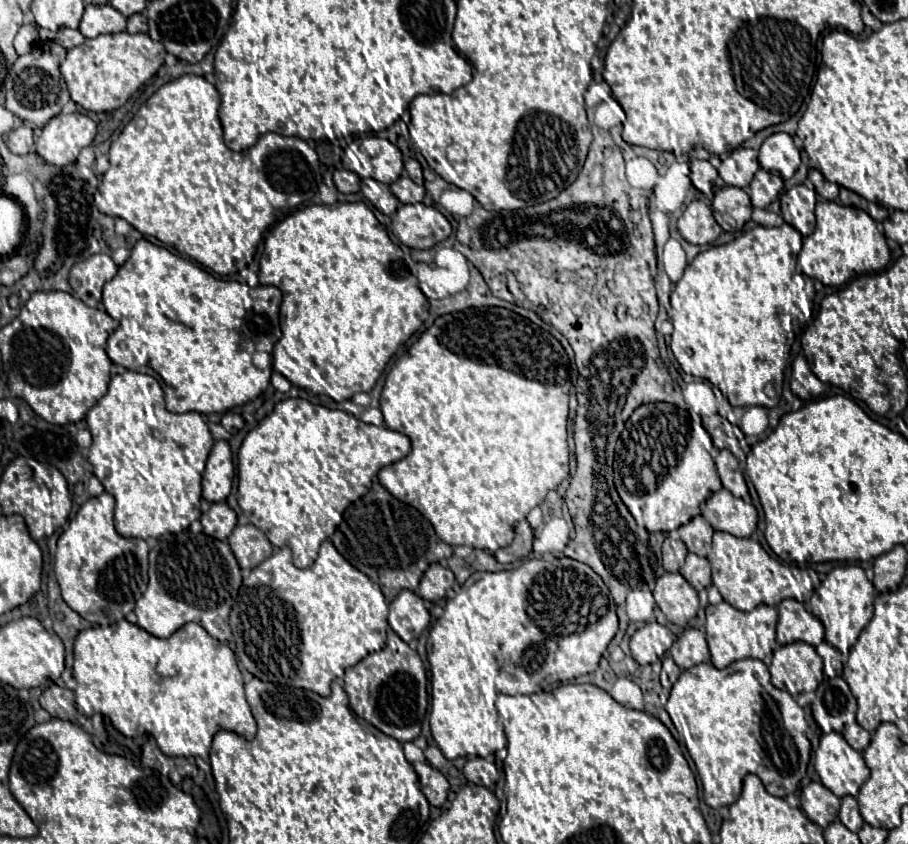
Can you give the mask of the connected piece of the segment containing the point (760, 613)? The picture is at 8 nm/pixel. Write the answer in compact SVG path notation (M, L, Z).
M720 602L716 606L708 606L706 614L706 640L712 654L712 664L716 668L726 668L728 664L742 658L758 658L766 666L772 660L772 654L780 645L776 641L776 620L778 612L774 606L760 604L752 612L740 612L732 608L728 602Z

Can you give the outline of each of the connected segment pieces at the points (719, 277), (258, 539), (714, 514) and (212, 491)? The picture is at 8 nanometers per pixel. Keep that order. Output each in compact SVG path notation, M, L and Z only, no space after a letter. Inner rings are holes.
M782 224L780 228L756 226L728 244L700 252L684 270L684 276L680 278L680 282L676 282L672 290L670 300L674 332L670 348L680 368L686 374L708 380L710 384L720 388L720 392L733 407L776 408L780 402L780 390L784 382L782 372L789 360L792 342L786 332L792 332L792 319L799 321L800 329L812 319L815 295L813 280L796 272L796 258L800 254L800 248L802 236L790 224ZM768 384L774 388L770 396L766 394Z
M252 524L236 526L228 538L228 544L242 570L254 570L274 552L274 546L268 542L266 534Z
M726 488L714 492L714 496L708 498L704 518L714 530L740 538L748 538L756 530L758 522L756 508L752 504L746 504L742 498L732 496Z
M218 440L206 460L206 470L202 474L202 496L208 502L222 502L230 494L234 478L232 450L226 440Z

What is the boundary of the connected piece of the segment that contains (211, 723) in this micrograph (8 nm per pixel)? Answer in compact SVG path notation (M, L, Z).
M120 620L112 626L106 626L106 628L88 628L84 632L80 632L76 636L76 644L74 644L74 678L78 682L76 686L76 708L77 710L86 716L91 714L104 714L110 718L112 726L122 732L127 737L136 737L141 734L152 734L158 748L162 750L162 754L166 756L200 756L200 758L208 758L208 752L210 752L210 744L212 744L212 738L220 732L220 730L228 730L228 732L238 732L240 736L244 736L246 740L252 740L254 734L256 734L256 722L254 722L254 716L250 712L250 706L246 702L246 696L244 696L244 682L242 682L242 672L238 670L238 664L236 664L236 656L234 652L228 648L228 644L224 642L218 642L214 640L200 624L186 624L182 626L180 630L176 630L170 638L156 638L152 634L148 634L146 630L142 630L140 626L136 624L130 624L126 620Z

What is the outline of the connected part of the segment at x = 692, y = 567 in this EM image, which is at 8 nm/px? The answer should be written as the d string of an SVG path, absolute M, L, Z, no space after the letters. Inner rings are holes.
M688 554L686 556L686 564L680 568L680 574L698 592L704 590L704 588L708 588L712 584L712 580L710 580L710 562L704 556Z

